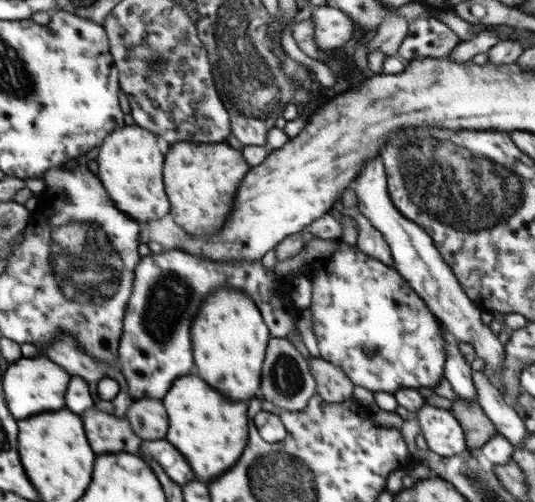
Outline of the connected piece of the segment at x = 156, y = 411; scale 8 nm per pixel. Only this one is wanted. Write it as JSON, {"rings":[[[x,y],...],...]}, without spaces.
{"rings":[[[145,397],[134,401],[125,416],[142,440],[166,439],[168,413],[161,398]]]}

